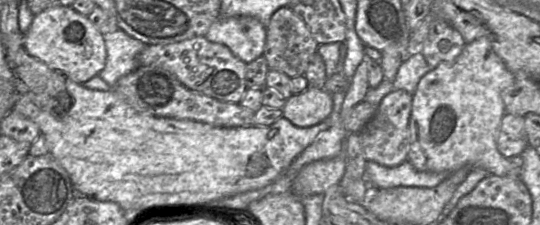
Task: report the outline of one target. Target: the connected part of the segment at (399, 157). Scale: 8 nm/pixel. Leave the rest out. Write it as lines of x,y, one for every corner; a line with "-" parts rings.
393,90
382,99
373,118
359,132
367,161
386,167
396,167
408,160
412,98
413,95
405,90

